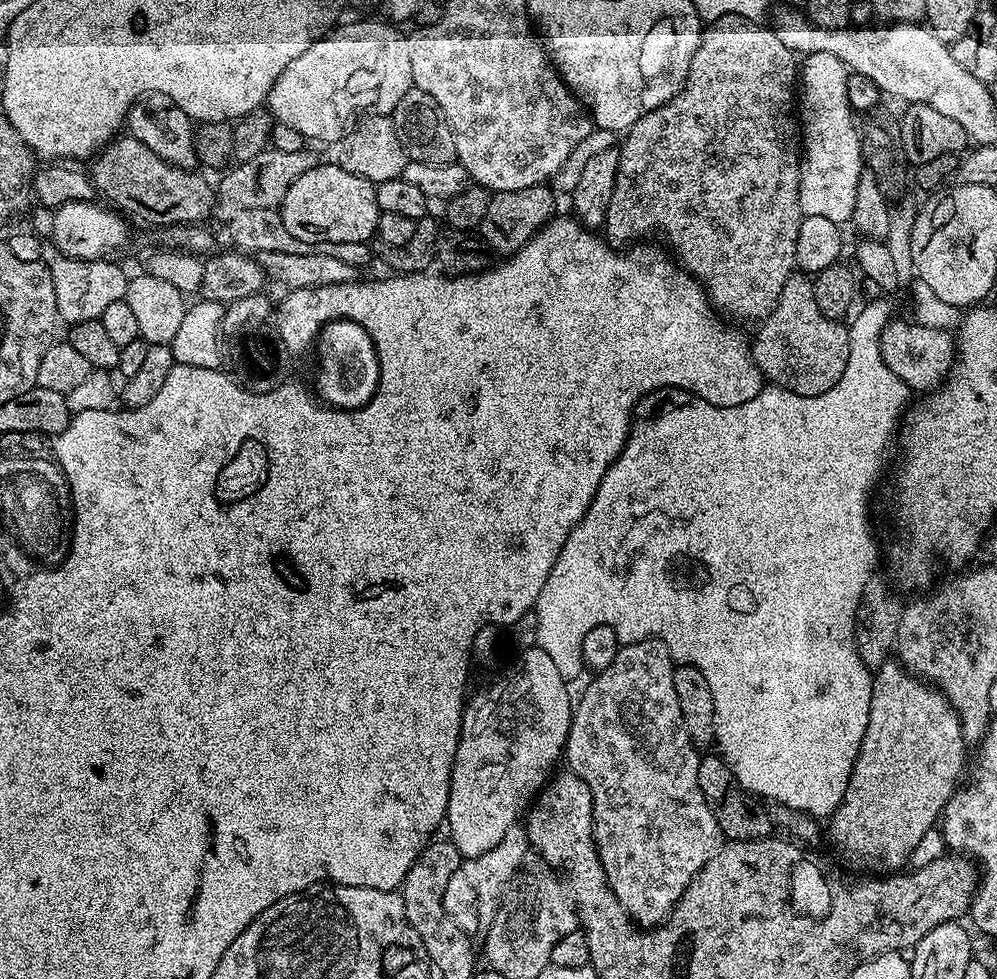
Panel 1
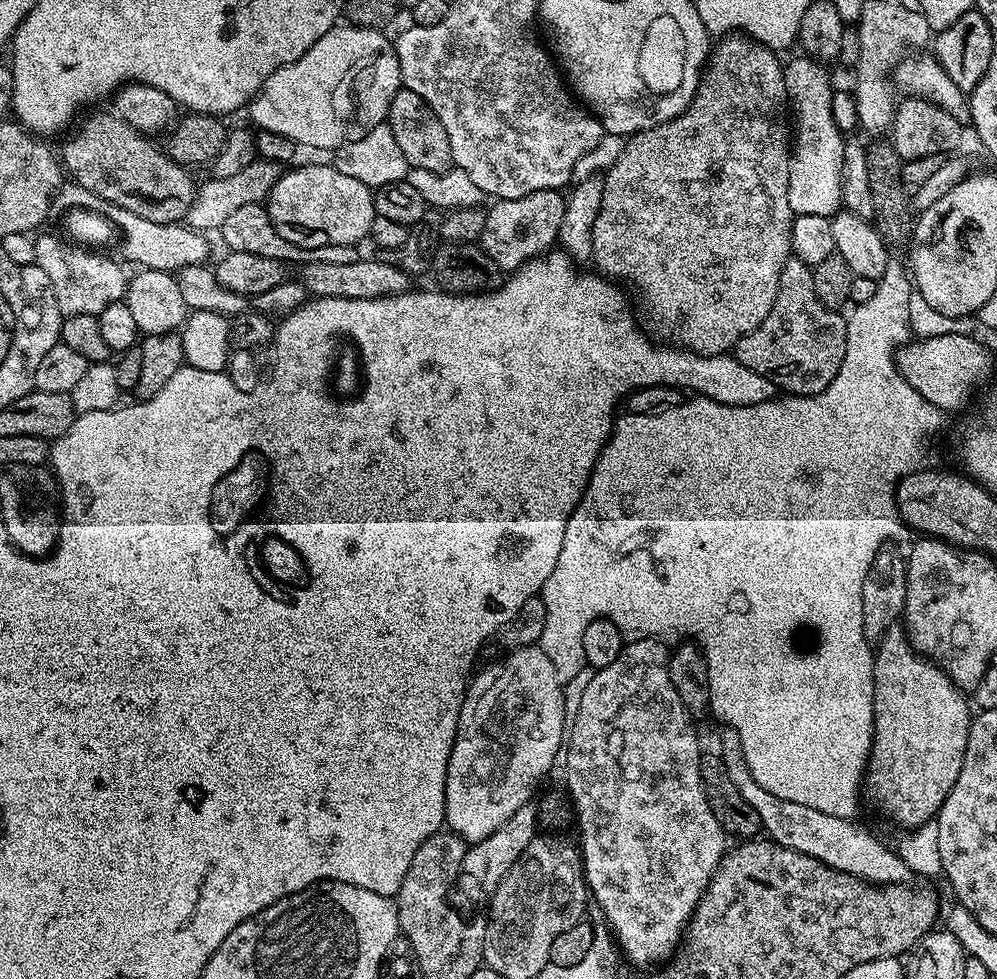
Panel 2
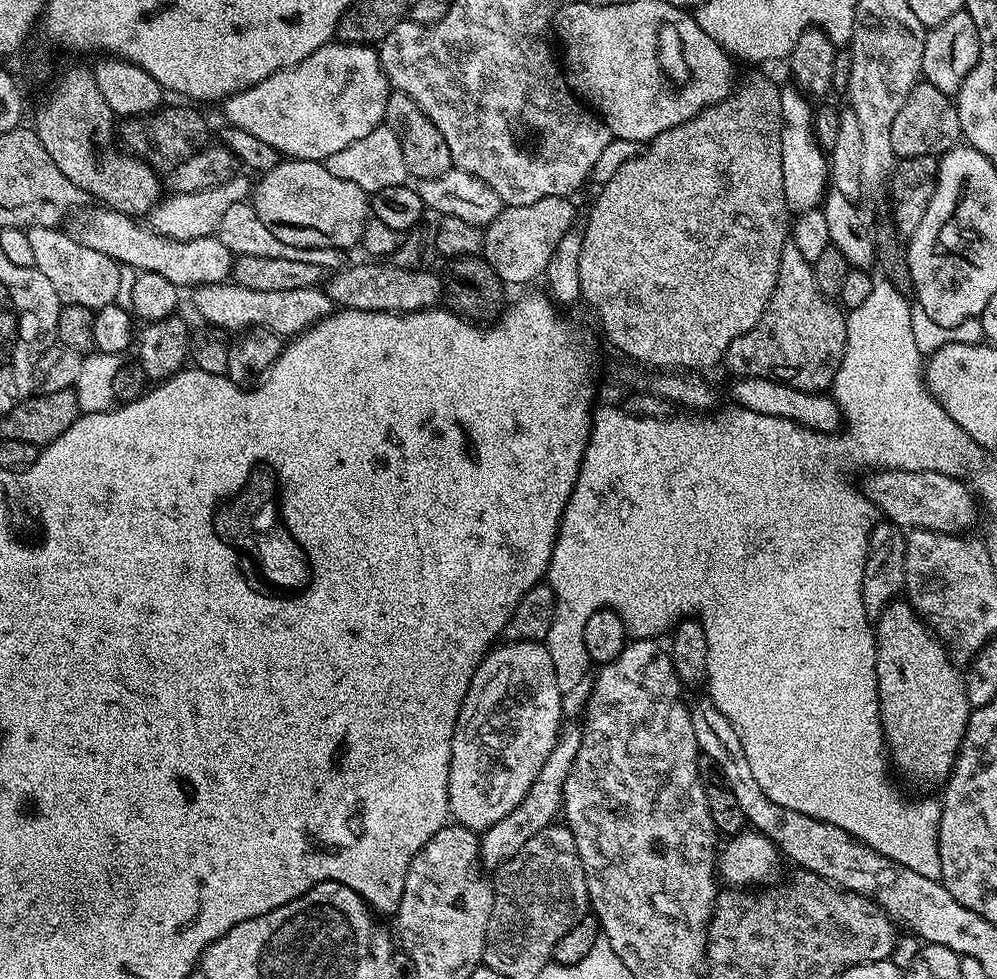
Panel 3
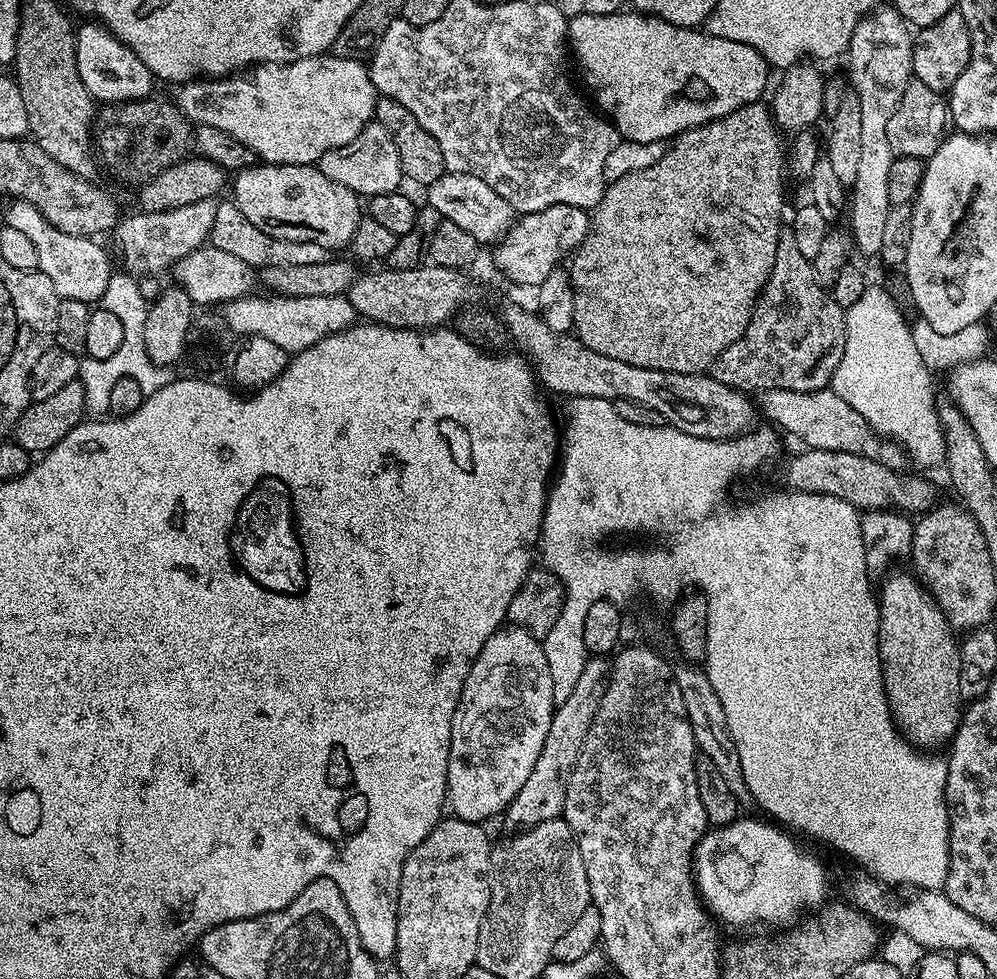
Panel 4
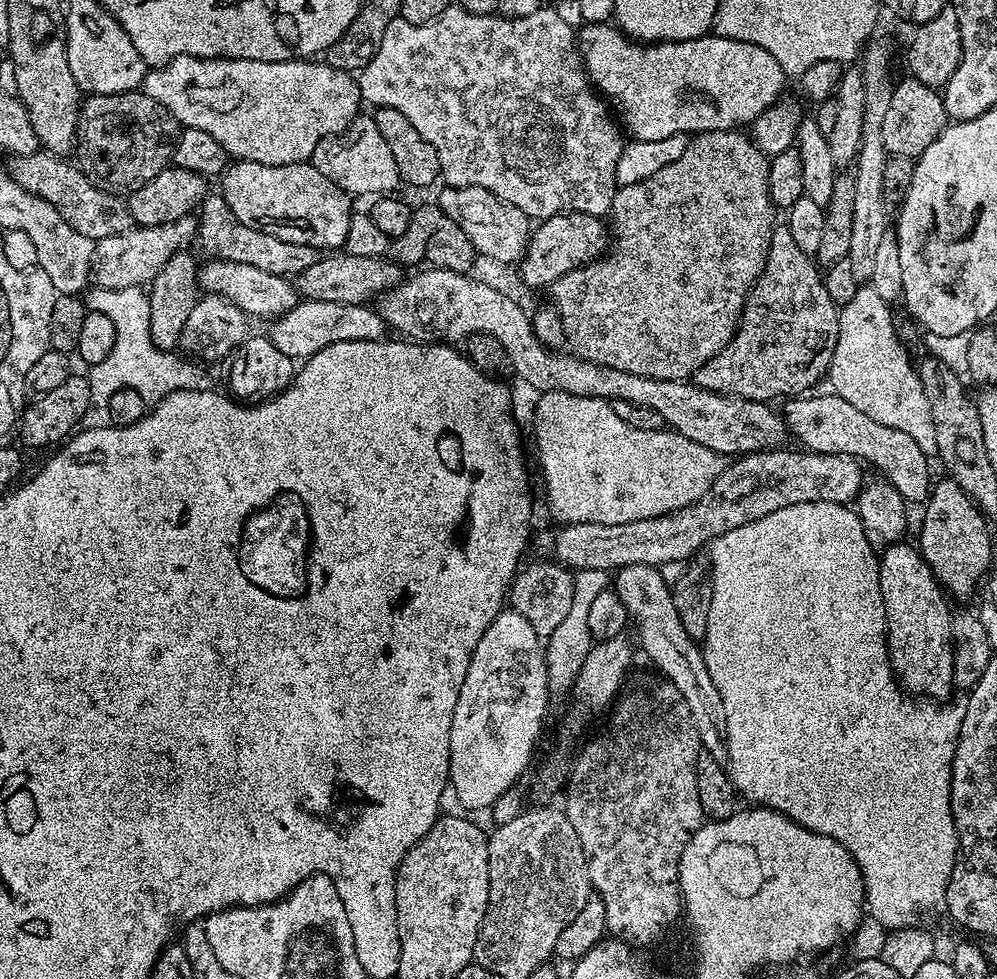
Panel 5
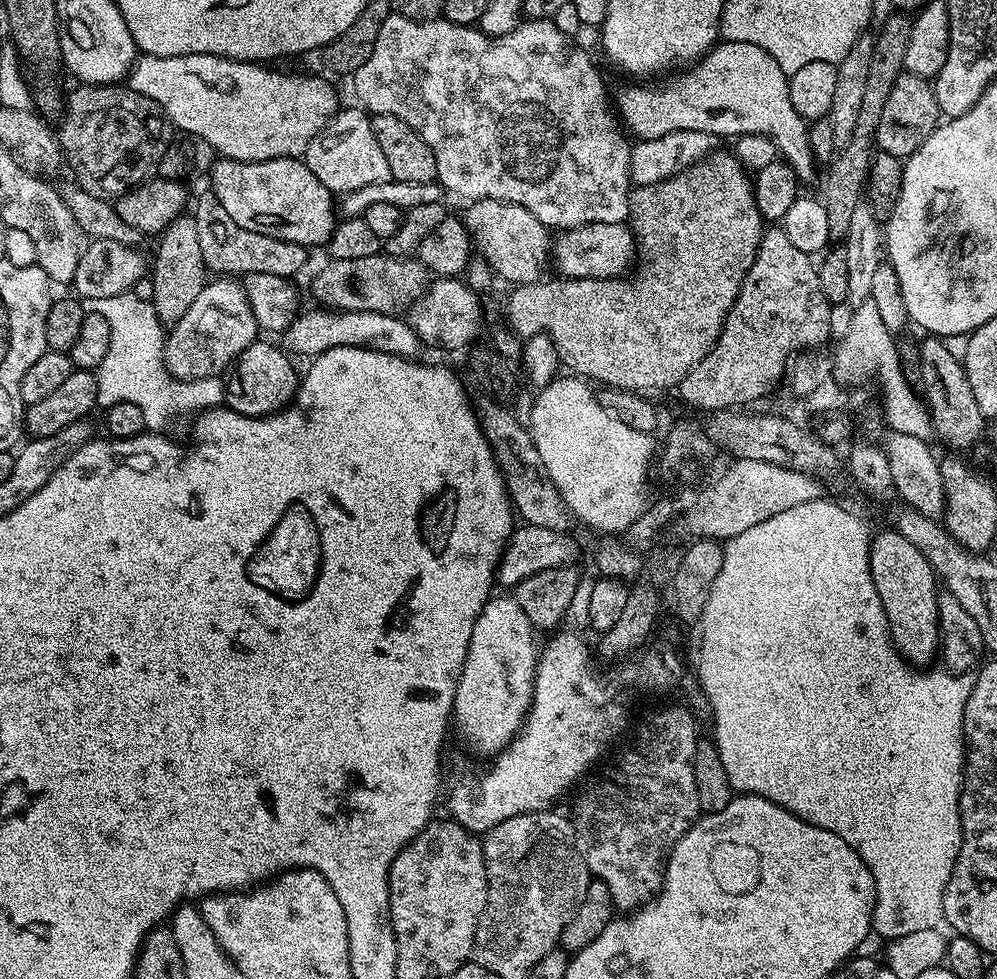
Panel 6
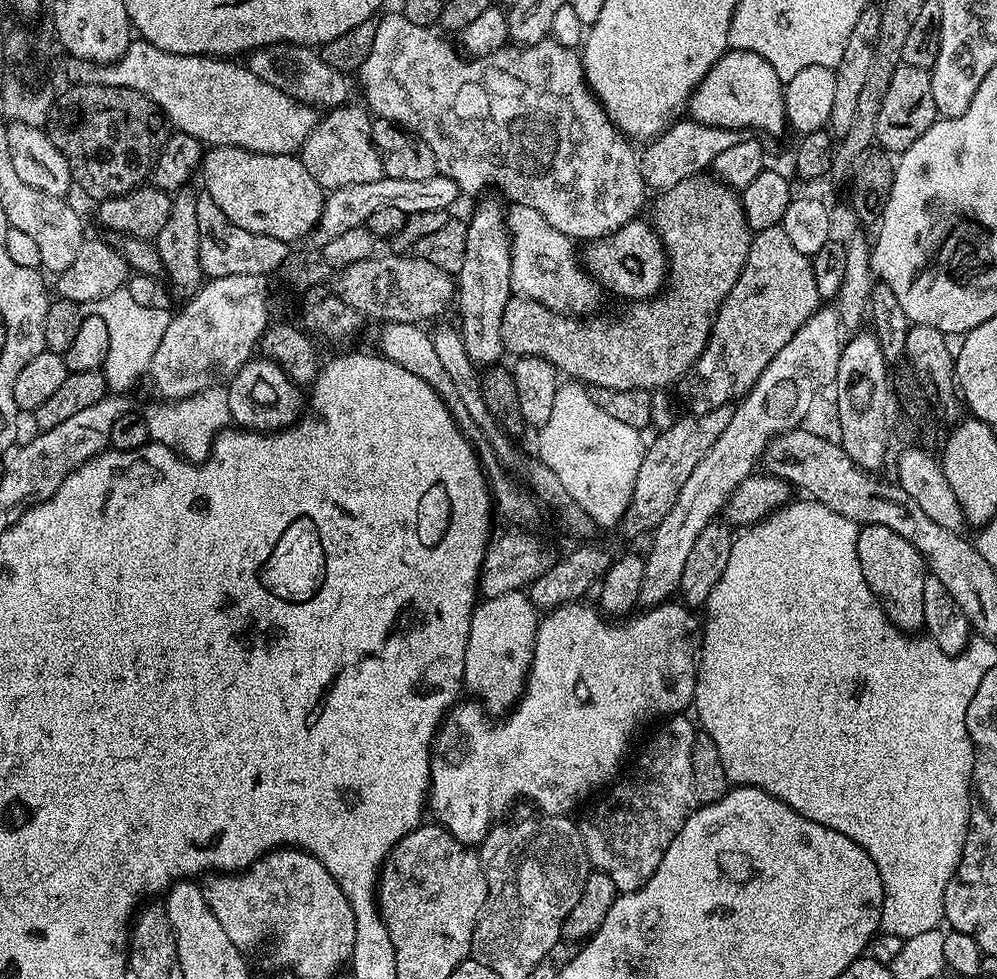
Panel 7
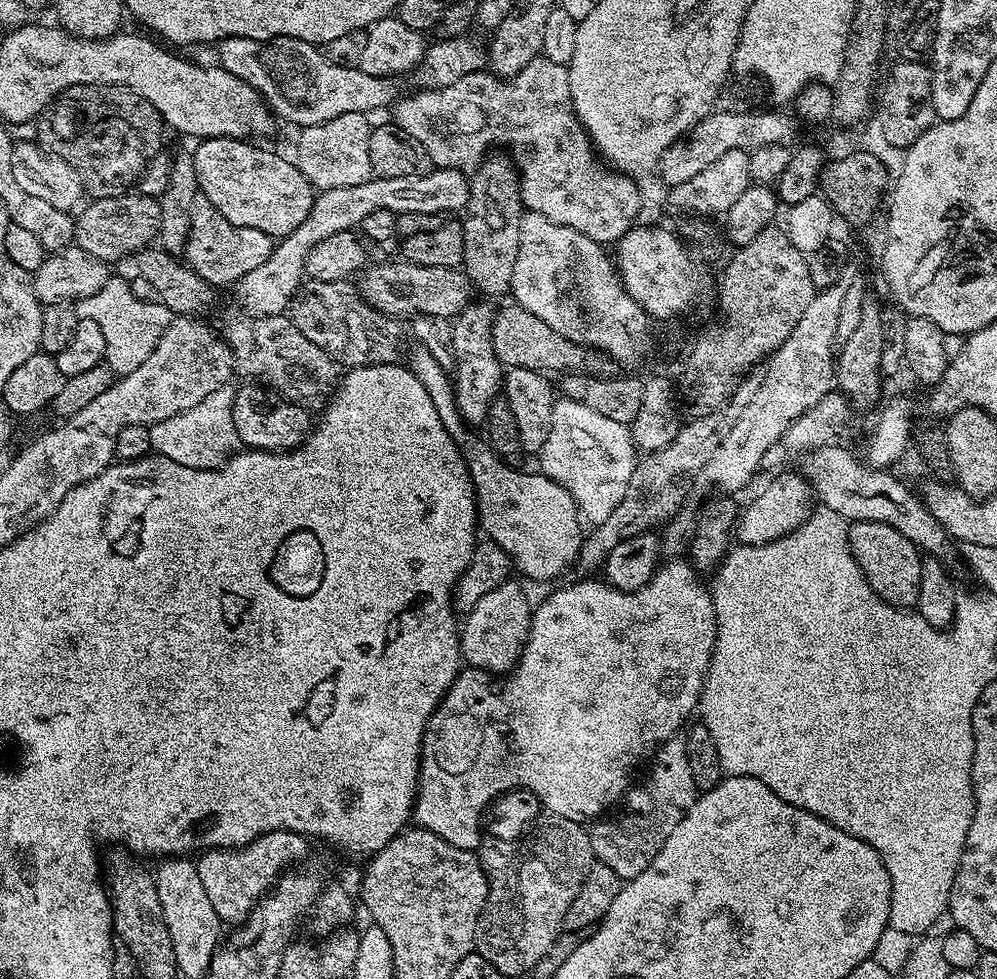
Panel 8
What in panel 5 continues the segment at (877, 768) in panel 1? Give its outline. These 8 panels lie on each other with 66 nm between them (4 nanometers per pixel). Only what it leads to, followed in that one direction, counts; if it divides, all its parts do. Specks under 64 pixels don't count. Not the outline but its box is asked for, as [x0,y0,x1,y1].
[878,542,954,702]

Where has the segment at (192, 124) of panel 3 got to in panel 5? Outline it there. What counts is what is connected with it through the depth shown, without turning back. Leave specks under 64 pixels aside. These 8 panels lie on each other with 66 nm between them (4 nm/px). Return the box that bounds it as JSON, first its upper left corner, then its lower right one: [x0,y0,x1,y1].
[74,90,181,194]

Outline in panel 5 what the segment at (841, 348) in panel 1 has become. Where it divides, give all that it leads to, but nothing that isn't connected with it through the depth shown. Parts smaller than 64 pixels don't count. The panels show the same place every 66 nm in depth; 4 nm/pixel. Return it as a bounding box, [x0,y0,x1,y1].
[694,226,839,402]

